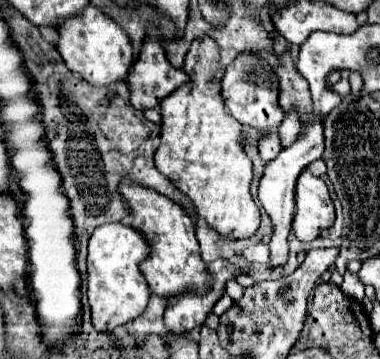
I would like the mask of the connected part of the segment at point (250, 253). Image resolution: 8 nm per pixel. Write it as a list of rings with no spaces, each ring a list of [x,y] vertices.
[[[257,243],[253,247],[249,247],[243,257],[249,261],[249,263],[269,263],[269,245],[265,243]]]

